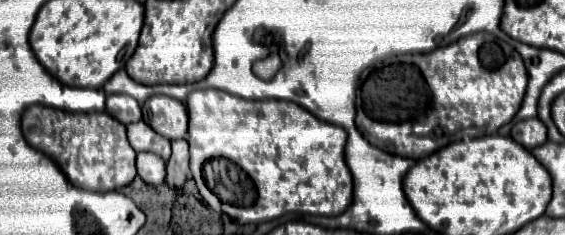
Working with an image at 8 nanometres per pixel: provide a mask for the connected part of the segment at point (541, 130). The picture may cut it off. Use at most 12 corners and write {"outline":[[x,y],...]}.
{"outline":[[537,117],[513,125],[511,137],[527,149],[547,141]]}

